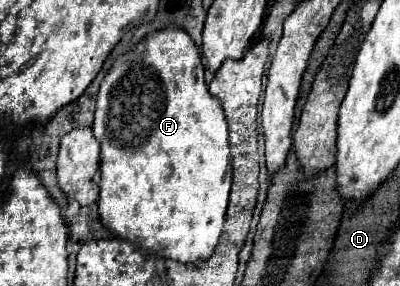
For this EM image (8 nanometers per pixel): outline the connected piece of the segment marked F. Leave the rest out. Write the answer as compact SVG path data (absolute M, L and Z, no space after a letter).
M163 29L159 33L147 35L133 51L121 55L115 59L113 67L109 69L107 77L101 83L99 97L97 97L97 109L95 109L95 121L93 121L93 135L101 143L101 161L99 161L99 219L105 229L115 233L121 239L127 239L129 243L147 249L163 259L173 259L179 263L203 263L207 261L219 241L219 235L223 231L229 191L231 191L231 149L227 141L227 123L221 109L221 101L215 99L207 91L207 83L203 77L203 63L199 49L191 41L191 37L181 29Z

